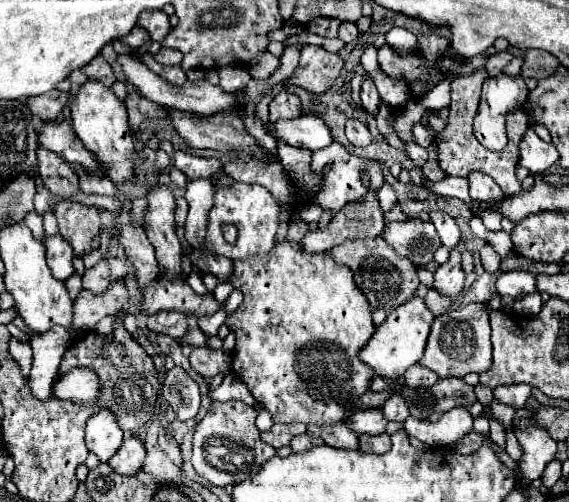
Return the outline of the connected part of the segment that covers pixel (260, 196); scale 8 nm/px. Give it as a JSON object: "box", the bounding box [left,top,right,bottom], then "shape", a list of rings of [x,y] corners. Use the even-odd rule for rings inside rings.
{"box":[205,182,283,258],"shape":[[[233,182],[231,186],[215,186],[215,206],[209,212],[209,230],[205,238],[205,246],[209,252],[227,256],[227,258],[249,258],[249,256],[267,256],[275,246],[275,236],[279,230],[279,214],[283,206],[273,198],[273,194],[259,186],[259,184],[239,184]],[[233,222],[239,230],[237,242],[225,244],[221,234],[221,224]]]}

